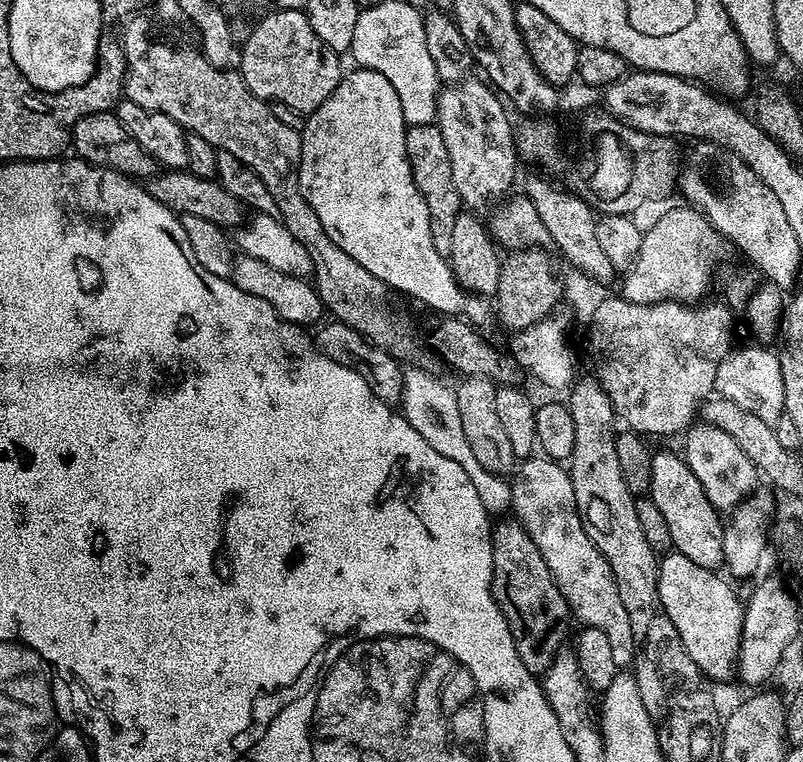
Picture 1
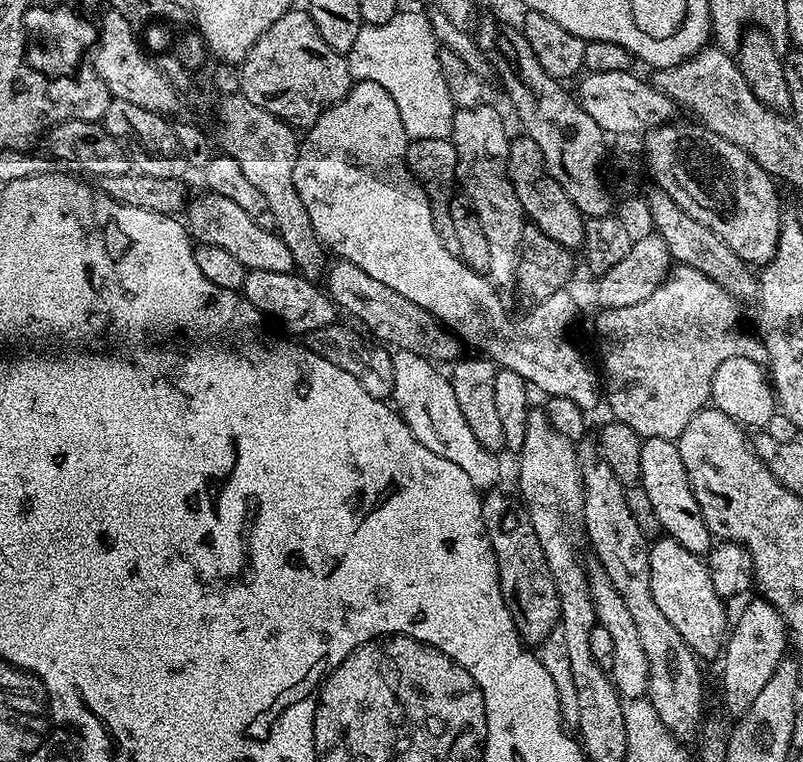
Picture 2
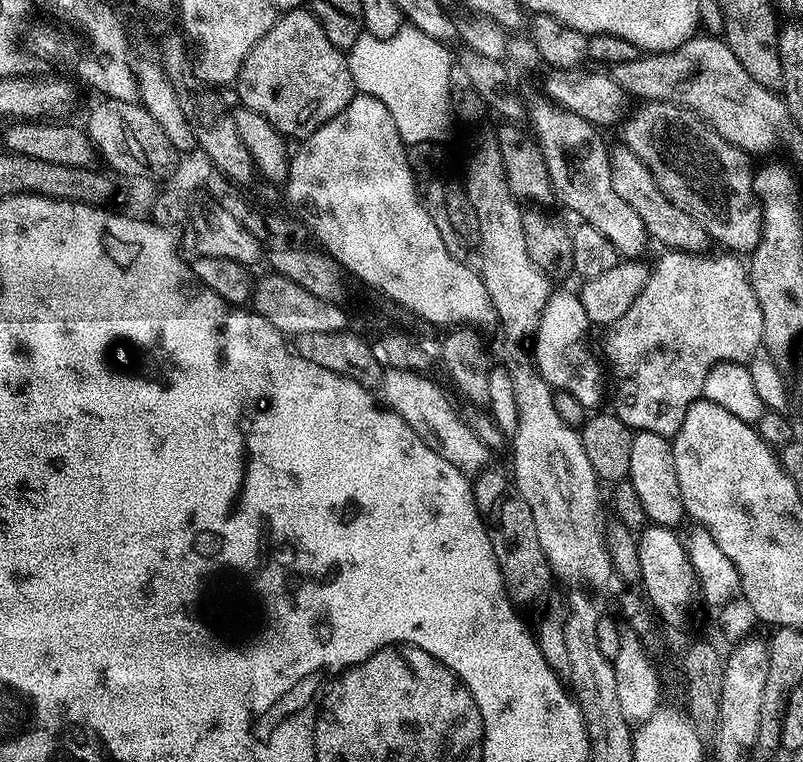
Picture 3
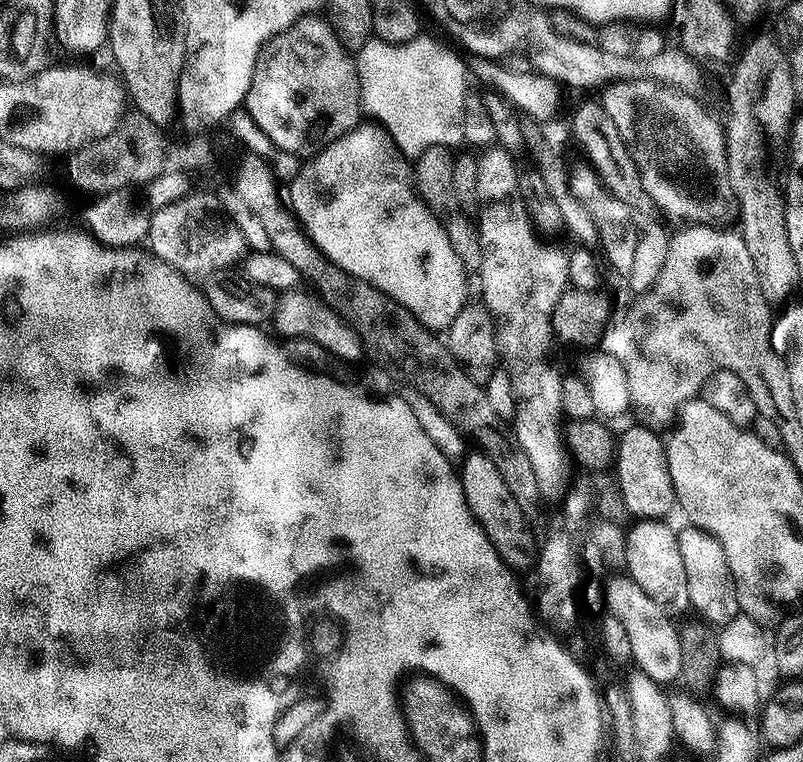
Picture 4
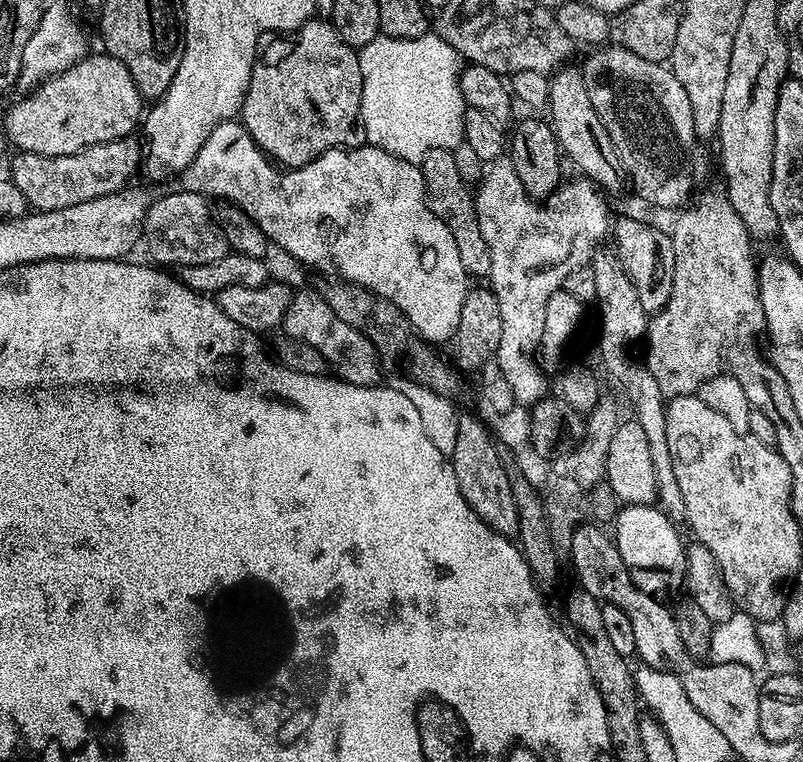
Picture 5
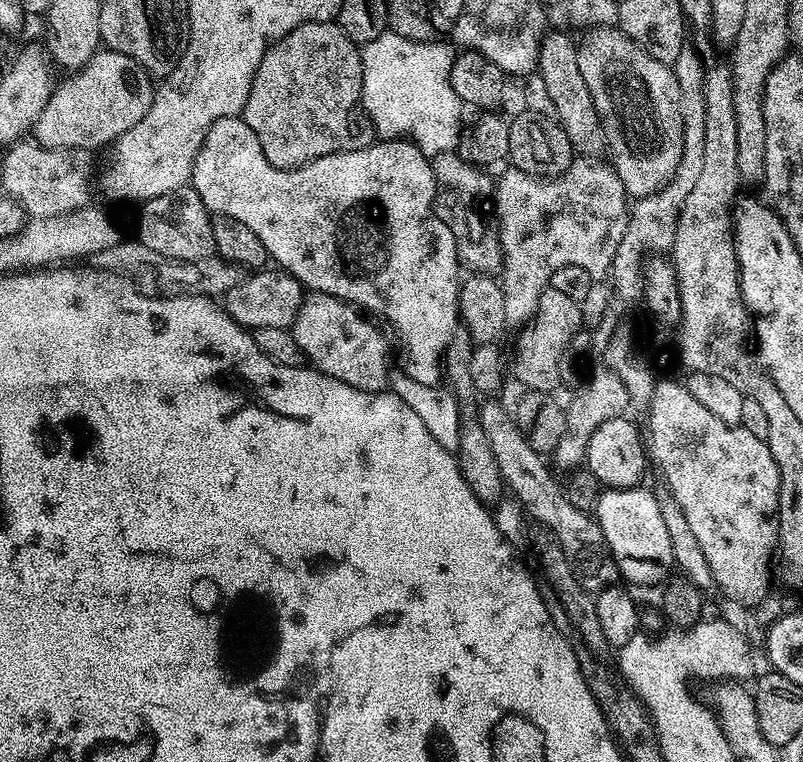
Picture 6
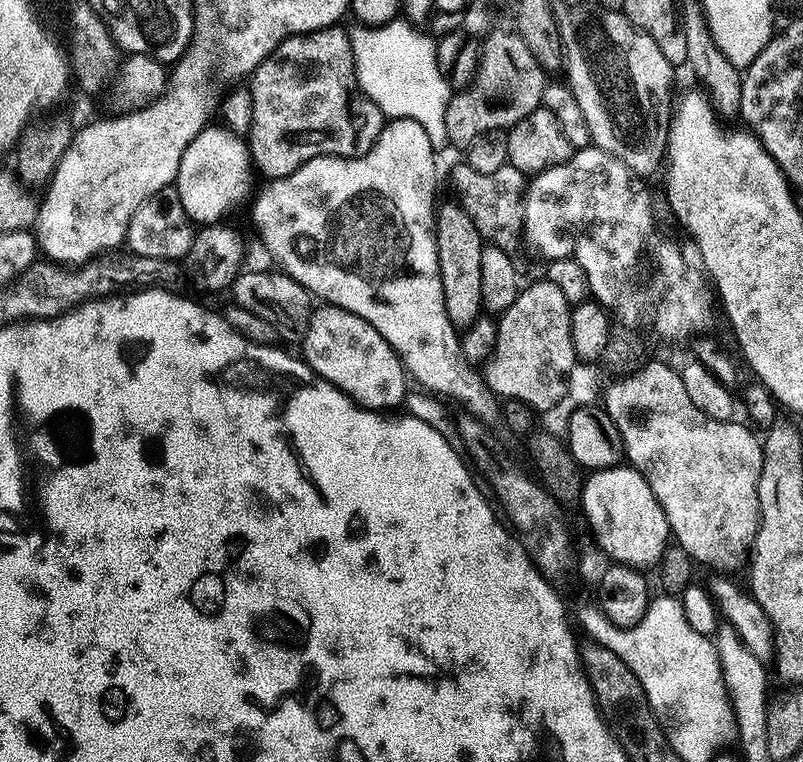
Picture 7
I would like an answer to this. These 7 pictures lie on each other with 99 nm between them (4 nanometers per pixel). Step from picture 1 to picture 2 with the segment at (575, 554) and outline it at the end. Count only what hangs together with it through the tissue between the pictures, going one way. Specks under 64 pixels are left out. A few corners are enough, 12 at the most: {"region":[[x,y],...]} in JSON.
{"region":[[599,562],[586,571],[596,623],[614,641],[610,679],[625,701],[648,690],[634,617]]}

